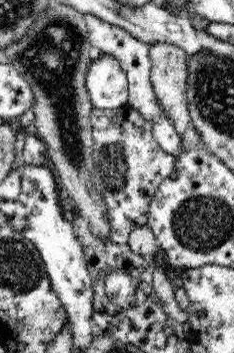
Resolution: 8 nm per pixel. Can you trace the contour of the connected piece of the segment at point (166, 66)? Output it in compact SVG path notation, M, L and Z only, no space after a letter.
M152 42L148 48L151 61L150 81L159 102L164 104L164 111L182 136L191 123L187 110L187 53L184 49L166 42Z

